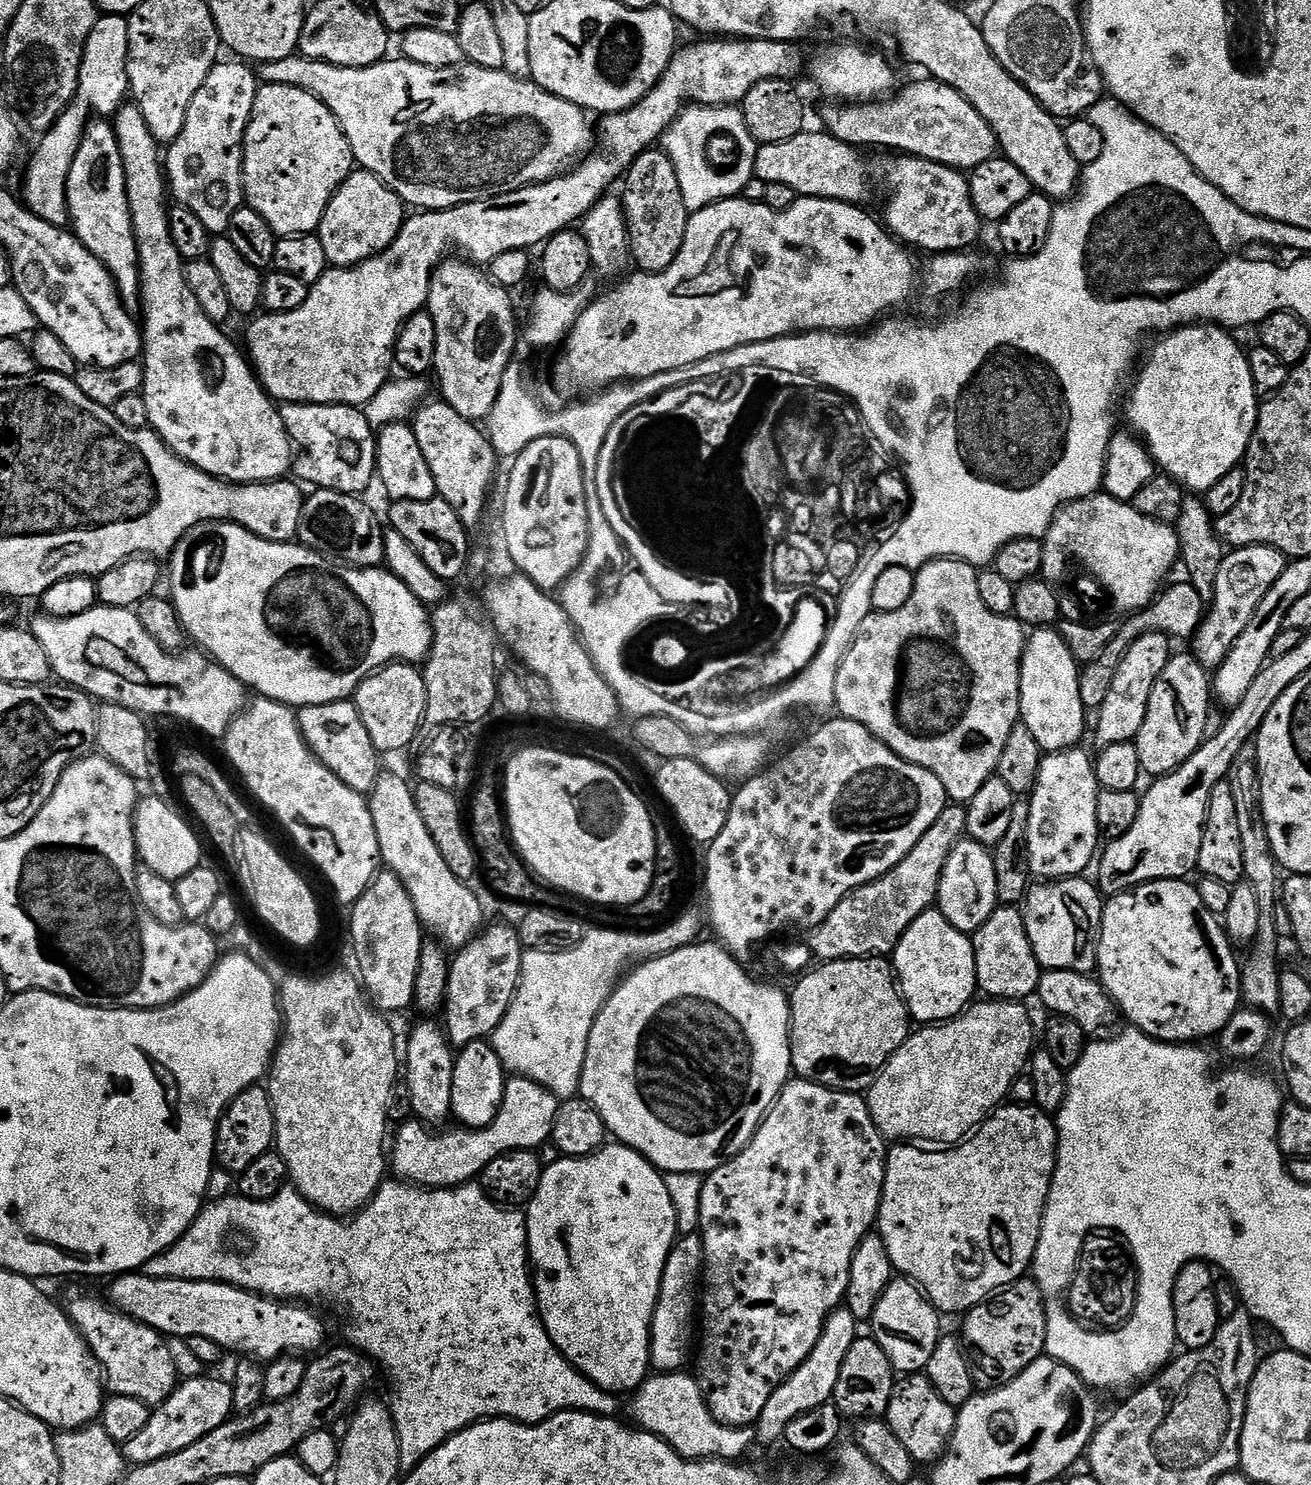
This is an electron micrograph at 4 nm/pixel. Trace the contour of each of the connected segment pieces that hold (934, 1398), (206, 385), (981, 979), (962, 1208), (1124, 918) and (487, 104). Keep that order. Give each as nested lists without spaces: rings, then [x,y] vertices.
[[[908,1374],[895,1381],[886,1417],[890,1430],[901,1440],[902,1446],[910,1450],[910,1454],[921,1465],[931,1465],[940,1459],[952,1441],[956,1429],[957,1409],[950,1406],[934,1390],[927,1375]]]
[[[125,103],[116,111],[114,127],[116,130],[116,137],[118,138],[118,150],[122,154],[122,166],[124,167],[124,173],[126,174],[126,194],[128,195],[128,201],[130,202],[134,238],[136,239],[138,258],[140,259],[139,299],[142,301],[142,308],[144,304],[144,320],[142,318],[144,386],[142,395],[146,398],[146,411],[150,413],[150,418],[148,419],[149,425],[152,431],[160,437],[161,442],[166,445],[170,451],[176,456],[180,456],[187,464],[192,464],[198,470],[202,470],[208,476],[215,476],[225,482],[234,484],[269,484],[271,480],[285,479],[294,468],[294,445],[292,439],[288,437],[288,431],[280,417],[280,409],[277,401],[273,400],[272,397],[264,391],[251,363],[244,362],[244,364],[232,364],[232,360],[239,358],[239,350],[232,348],[231,342],[228,341],[227,334],[224,333],[225,329],[221,327],[221,325],[210,322],[210,318],[206,318],[206,314],[202,314],[202,306],[198,306],[198,298],[194,298],[190,286],[186,286],[186,274],[184,273],[186,261],[178,254],[178,246],[174,246],[174,238],[170,238],[170,222],[168,221],[168,213],[170,211],[170,189],[166,183],[165,169],[162,167],[161,145],[157,144],[154,136],[150,134],[150,128],[146,126],[146,118],[142,118],[142,110],[138,110],[135,103]]]
[[[1000,906],[990,918],[973,933],[975,948],[976,987],[993,1000],[1027,1001],[1027,996],[1040,986],[1042,969],[1026,934],[1023,913],[1014,906]]]
[[[1012,1102],[997,1108],[967,1140],[955,1146],[929,1150],[900,1142],[893,1148],[886,1156],[878,1235],[890,1250],[893,1269],[919,1284],[937,1312],[966,1314],[1031,1269],[1056,1169],[1056,1121],[1049,1113]]]
[[[1187,879],[1179,880],[1152,880],[1148,884],[1140,884],[1137,888],[1120,893],[1111,897],[1104,905],[1104,917],[1100,923],[1100,938],[1096,945],[1096,963],[1099,968],[1098,979],[1104,985],[1108,995],[1112,997],[1113,1005],[1124,1011],[1124,1016],[1129,1020],[1135,1031],[1144,1033],[1154,1040],[1162,1040],[1166,1044],[1192,1044],[1200,1042],[1203,1036],[1215,1037],[1228,1025],[1228,1019],[1241,1007],[1242,997],[1240,995],[1240,970],[1241,961],[1236,961],[1232,953],[1233,941],[1227,932],[1224,931],[1223,923],[1210,910],[1206,910],[1202,898],[1198,894],[1196,884]]]
[[[293,54],[281,60],[270,60],[255,65],[254,71],[261,85],[281,84],[282,86],[294,86],[314,94],[334,114],[334,118],[340,124],[340,129],[346,134],[350,142],[352,159],[363,171],[374,174],[390,190],[399,194],[405,205],[416,210],[443,210],[445,208],[457,208],[459,204],[469,204],[479,200],[489,200],[502,194],[510,194],[522,190],[531,184],[545,184],[556,176],[567,173],[581,158],[589,155],[588,147],[594,144],[594,128],[588,125],[589,117],[585,109],[576,104],[566,102],[546,90],[542,90],[531,80],[519,80],[510,73],[499,68],[483,68],[477,64],[467,62],[454,65],[452,68],[435,68],[434,66],[419,65],[418,62],[405,58],[385,58],[378,64],[371,64],[365,68],[339,68],[333,64],[327,64],[321,60],[311,60],[299,54]]]

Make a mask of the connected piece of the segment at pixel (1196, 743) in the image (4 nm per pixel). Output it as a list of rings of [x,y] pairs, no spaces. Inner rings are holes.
[[[1173,655],[1156,679],[1156,685],[1152,687],[1150,702],[1146,706],[1146,722],[1142,722],[1142,730],[1138,730],[1134,741],[1141,773],[1148,775],[1149,772],[1149,777],[1152,778],[1169,776],[1171,772],[1178,770],[1178,766],[1182,766],[1182,762],[1191,758],[1206,739],[1206,733],[1209,731],[1208,711],[1211,710],[1212,704],[1214,705],[1214,688],[1210,683],[1209,669],[1203,668],[1195,655]]]

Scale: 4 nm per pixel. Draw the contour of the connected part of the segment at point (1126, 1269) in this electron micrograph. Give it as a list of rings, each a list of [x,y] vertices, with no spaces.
[[[1097,1230],[1085,1237],[1084,1245],[1080,1251],[1080,1263],[1076,1266],[1076,1272],[1072,1275],[1072,1283],[1066,1293],[1066,1307],[1072,1313],[1075,1320],[1088,1326],[1103,1326],[1111,1330],[1125,1324],[1132,1316],[1136,1305],[1136,1262],[1132,1258],[1132,1248],[1128,1239],[1121,1233],[1111,1230]]]

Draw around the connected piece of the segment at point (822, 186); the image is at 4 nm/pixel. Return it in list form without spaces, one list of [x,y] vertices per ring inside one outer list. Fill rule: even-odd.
[[[805,130],[784,143],[761,145],[756,152],[755,179],[790,186],[801,197],[863,205],[868,196],[868,168],[860,161],[861,149],[819,131]]]

